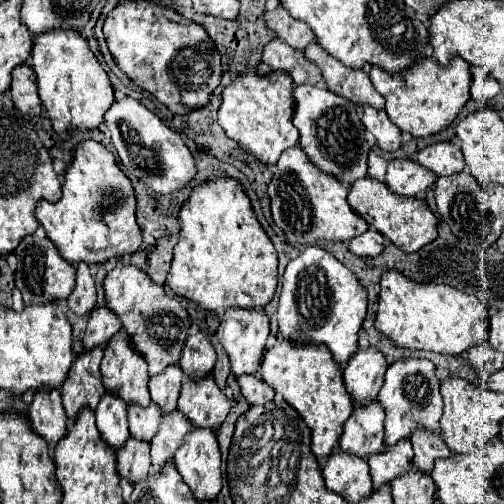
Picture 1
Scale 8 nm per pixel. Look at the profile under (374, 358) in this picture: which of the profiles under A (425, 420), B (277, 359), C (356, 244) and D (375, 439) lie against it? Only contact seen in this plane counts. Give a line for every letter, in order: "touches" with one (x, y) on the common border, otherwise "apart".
A: touches (383, 382)
B: touches (345, 389)
C: apart
D: touches (365, 405)

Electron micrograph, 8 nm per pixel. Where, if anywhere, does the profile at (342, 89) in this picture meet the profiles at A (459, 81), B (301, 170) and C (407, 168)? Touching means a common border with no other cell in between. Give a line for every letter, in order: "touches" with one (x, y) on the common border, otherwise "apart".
A: touches (377, 91)
B: apart
C: apart

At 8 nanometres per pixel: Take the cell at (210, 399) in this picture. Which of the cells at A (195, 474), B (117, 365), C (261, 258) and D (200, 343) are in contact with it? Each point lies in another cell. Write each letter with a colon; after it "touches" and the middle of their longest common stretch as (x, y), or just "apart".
A: touches (205, 427)
B: apart
C: apart
D: touches (197, 380)

